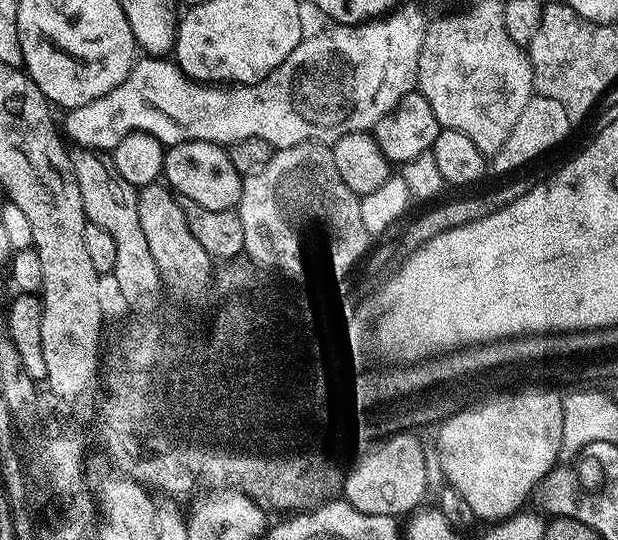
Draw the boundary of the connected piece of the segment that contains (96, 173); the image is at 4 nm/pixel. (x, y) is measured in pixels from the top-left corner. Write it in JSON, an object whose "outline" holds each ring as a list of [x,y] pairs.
{"outline":[[[75,147],[70,150],[73,175],[77,175],[77,187],[81,187],[81,203],[88,222],[105,227],[113,235],[116,263],[113,280],[123,296],[124,306],[158,306],[161,304],[159,289],[161,278],[157,263],[149,252],[145,231],[141,231],[141,219],[137,215],[137,193],[130,183],[123,181],[110,156],[100,155],[94,149]]]}

